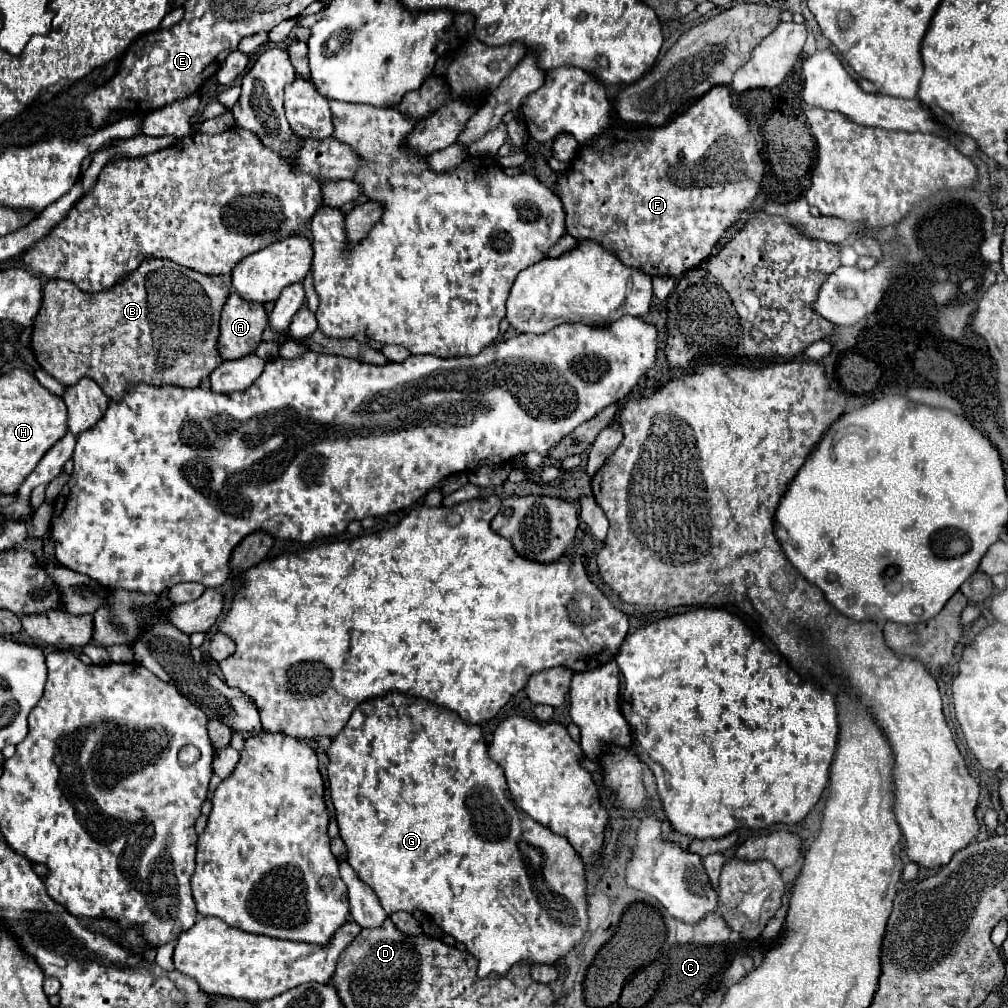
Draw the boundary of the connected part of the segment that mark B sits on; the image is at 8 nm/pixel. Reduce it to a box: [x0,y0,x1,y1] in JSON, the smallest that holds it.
[32,258,230,400]

